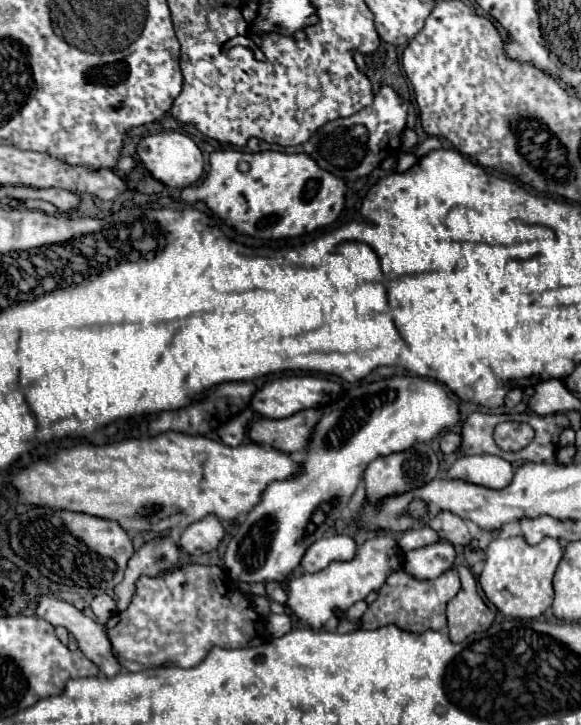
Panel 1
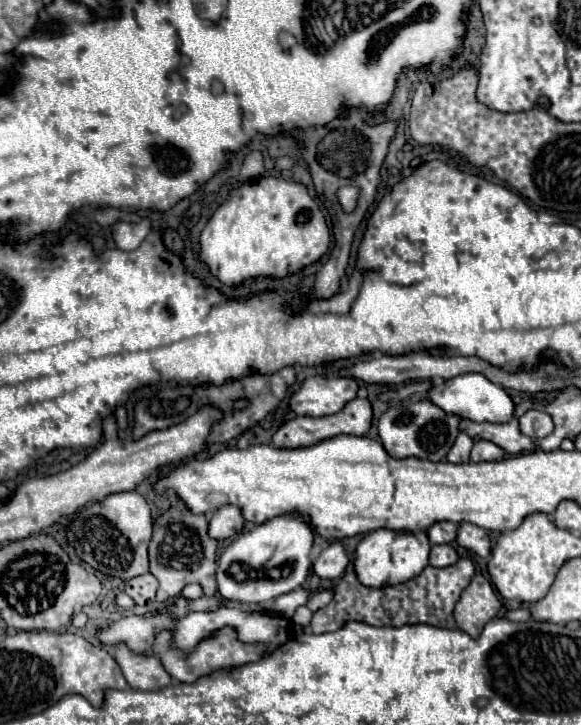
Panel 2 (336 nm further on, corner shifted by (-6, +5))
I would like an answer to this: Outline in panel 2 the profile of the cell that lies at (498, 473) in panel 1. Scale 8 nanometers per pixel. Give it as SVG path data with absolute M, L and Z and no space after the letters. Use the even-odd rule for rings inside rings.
M475 441L471 451L471 461L499 461L505 457L505 451L491 441Z

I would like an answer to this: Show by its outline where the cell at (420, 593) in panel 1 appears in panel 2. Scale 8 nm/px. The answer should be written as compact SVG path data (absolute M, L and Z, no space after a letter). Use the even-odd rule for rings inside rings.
M459 559L455 565L437 569L437 567L425 567L423 573L407 583L389 585L389 587L365 587L359 583L355 571L347 571L333 587L333 599L327 607L319 609L313 615L311 629L313 633L325 633L341 629L347 621L361 621L373 627L403 627L403 625L415 625L415 623L427 623L433 627L445 627L455 629L453 619L453 607L459 601L461 591L469 585L471 577L475 573L475 567L469 559Z

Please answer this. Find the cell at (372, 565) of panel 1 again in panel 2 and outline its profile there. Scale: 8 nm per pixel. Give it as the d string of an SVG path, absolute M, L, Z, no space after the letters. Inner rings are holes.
M375 529L367 533L361 543L357 545L357 559L355 559L355 573L359 581L367 587L387 587L405 583L417 577L429 563L429 537L425 531L391 531L391 529Z

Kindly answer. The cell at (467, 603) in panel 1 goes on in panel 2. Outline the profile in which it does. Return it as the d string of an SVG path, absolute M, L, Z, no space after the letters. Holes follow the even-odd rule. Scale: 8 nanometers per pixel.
M475 575L455 605L457 627L469 633L471 637L479 637L483 627L491 619L495 619L499 609L501 601L495 595L491 583L483 575Z

